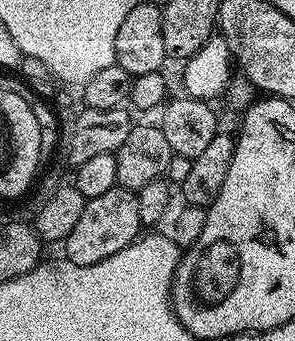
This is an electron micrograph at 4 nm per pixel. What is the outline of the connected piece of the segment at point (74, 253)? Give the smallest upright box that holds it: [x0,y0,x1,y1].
[64,186,143,265]

